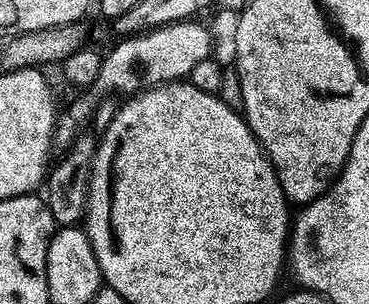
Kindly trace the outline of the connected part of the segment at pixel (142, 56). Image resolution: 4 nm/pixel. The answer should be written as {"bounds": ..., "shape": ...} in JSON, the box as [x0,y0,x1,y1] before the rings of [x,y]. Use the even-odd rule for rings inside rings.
{"bounds":[66,21,211,125],"shape":[[[183,21],[158,26],[145,33],[134,34],[123,38],[109,52],[105,52],[100,65],[100,77],[96,77],[94,86],[88,93],[82,93],[79,99],[74,99],[67,109],[66,115],[70,124],[74,125],[82,119],[93,107],[96,101],[111,96],[112,91],[123,91],[123,96],[129,97],[149,87],[158,87],[162,83],[173,83],[185,80],[192,73],[199,61],[211,57],[210,31],[198,21]]]}

